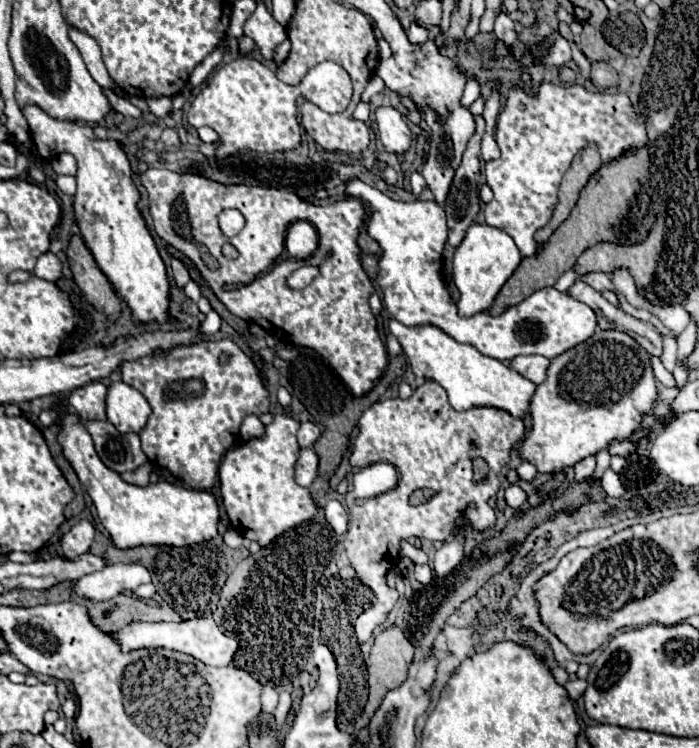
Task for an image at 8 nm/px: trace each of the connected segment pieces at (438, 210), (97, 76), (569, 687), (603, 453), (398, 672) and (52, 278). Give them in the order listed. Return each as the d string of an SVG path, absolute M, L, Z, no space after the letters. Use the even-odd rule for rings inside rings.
M358 178L346 182L346 194L366 204L366 232L382 248L376 282L382 290L386 310L398 322L406 326L436 326L456 342L470 344L484 356L504 364L520 354L540 354L552 360L594 334L598 326L594 310L556 288L536 290L498 316L480 312L472 318L460 318L442 280L442 250L448 240L442 206L434 200L396 202Z
M70 28L70 38L72 38L72 42L78 46L78 50L80 50L82 58L84 58L84 64L86 64L88 72L92 74L92 78L94 78L102 88L108 88L108 90L116 92L118 96L124 96L124 92L122 92L122 90L112 82L112 78L108 76L96 40L90 38L90 36L86 36L84 32L78 32L76 28Z
M570 680L570 682L566 682L564 684L564 688L566 688L566 692L568 692L568 698L570 700L578 700L582 694L584 694L584 690L587 688L586 680Z
M600 450L596 454L596 460L598 460L598 466L596 466L594 474L592 474L592 480L600 479L600 476L604 474L604 470L608 470L608 466L610 466L610 454L608 454L608 450Z
M388 626L386 630L382 630L376 640L374 646L370 650L370 662L366 662L368 668L368 686L370 686L370 696L368 702L364 706L364 712L360 714L360 718L356 720L356 728L364 728L370 722L370 716L376 712L378 704L382 702L382 696L390 690L396 688L398 684L402 684L402 680L406 680L408 668L412 664L412 656L414 656L414 646L408 642L408 638L404 636L404 632L398 626Z
M46 252L38 258L36 262L36 268L34 268L34 274L48 280L48 282L56 282L60 276L62 276L62 266L60 266L60 260L52 254L52 252Z

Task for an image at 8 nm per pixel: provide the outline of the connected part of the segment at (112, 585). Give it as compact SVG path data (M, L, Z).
M112 564L102 572L78 578L70 588L80 598L104 602L112 600L122 590L136 590L144 582L150 582L150 572L146 572L140 564Z

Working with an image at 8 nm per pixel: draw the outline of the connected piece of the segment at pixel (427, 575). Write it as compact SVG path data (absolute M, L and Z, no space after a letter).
M416 564L414 568L414 578L420 582L420 584L430 584L432 580L432 568L428 564Z

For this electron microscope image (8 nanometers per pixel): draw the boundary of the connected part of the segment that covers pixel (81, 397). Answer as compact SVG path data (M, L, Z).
M86 384L68 396L68 404L82 420L106 420L106 386Z

